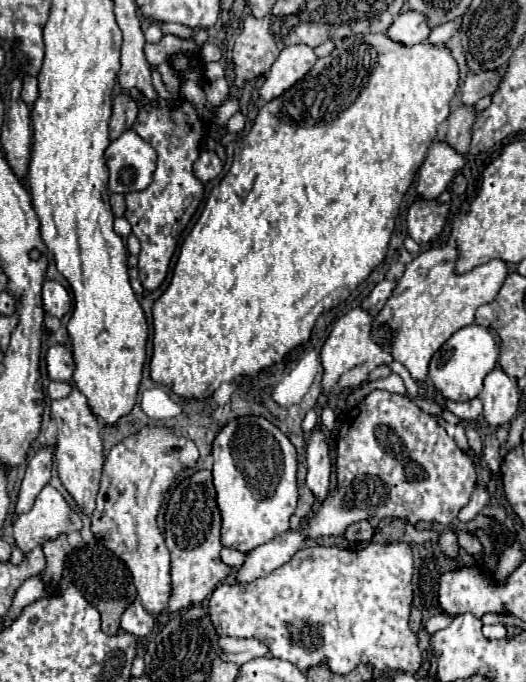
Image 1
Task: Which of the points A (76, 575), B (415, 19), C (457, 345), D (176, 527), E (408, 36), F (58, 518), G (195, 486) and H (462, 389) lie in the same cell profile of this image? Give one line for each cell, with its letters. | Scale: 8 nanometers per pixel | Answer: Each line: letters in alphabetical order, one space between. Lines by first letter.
A
B E
C H
D G
F

